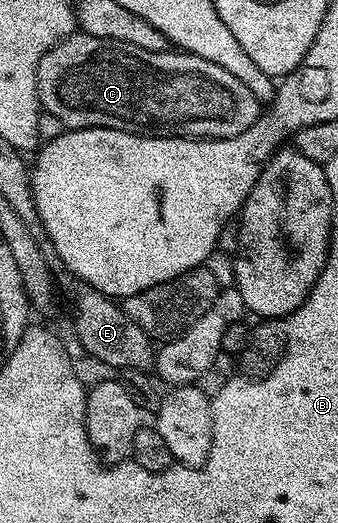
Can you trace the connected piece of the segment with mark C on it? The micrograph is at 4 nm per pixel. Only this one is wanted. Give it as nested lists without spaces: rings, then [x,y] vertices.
[[[80,31],[73,32],[69,37],[65,37],[57,45],[52,45],[39,59],[37,68],[37,97],[41,101],[41,108],[46,114],[54,116],[65,125],[66,130],[70,129],[118,129],[128,133],[140,133],[151,137],[206,137],[214,141],[215,139],[231,139],[247,127],[251,127],[263,112],[262,102],[255,99],[255,95],[235,75],[223,71],[215,63],[211,63],[202,57],[196,57],[193,53],[184,51],[170,51],[168,48],[163,51],[143,51],[143,47],[135,47],[131,43],[119,43],[111,39],[99,39],[95,35],[87,35]]]

